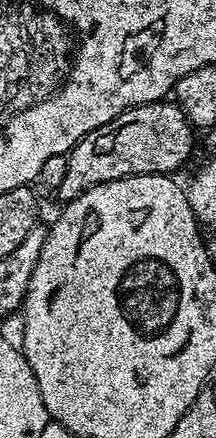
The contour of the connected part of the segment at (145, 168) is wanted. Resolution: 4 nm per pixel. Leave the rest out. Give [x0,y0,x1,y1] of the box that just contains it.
[55,101,193,203]

